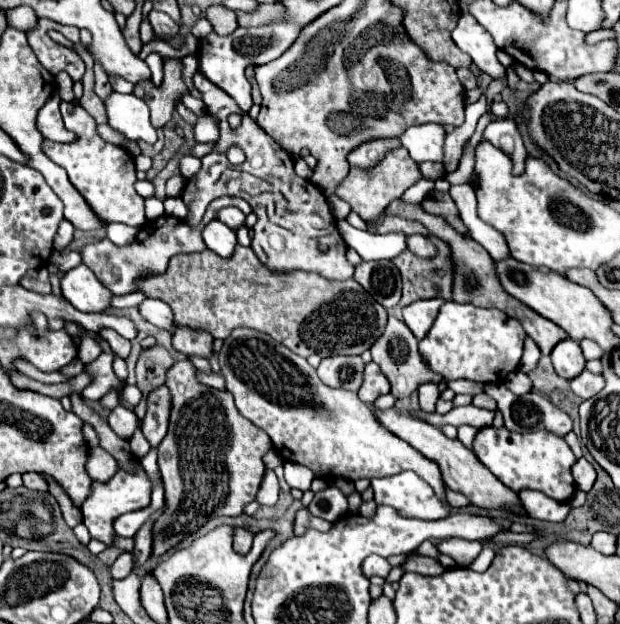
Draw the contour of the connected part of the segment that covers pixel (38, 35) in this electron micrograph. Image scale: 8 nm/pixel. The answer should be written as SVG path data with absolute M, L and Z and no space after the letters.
M39 19L39 27L35 31L29 31L27 33L27 39L29 39L29 45L33 49L33 53L37 55L39 63L53 75L57 75L59 71L67 71L71 75L73 81L79 81L85 73L85 63L81 61L81 57L67 49L67 47L61 47L57 45L49 35L47 31L49 29L57 29L61 31L69 41L73 43L79 43L79 29L77 27L69 27L69 25L59 25L59 23L53 23L51 19Z

